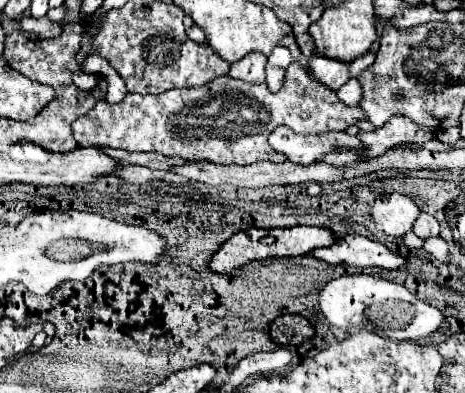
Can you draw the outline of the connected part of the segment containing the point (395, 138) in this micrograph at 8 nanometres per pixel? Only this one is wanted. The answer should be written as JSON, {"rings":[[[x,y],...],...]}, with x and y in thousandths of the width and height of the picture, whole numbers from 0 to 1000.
{"rings":[[[843,295],[822,326],[813,326],[804,336],[774,336],[770,351],[783,356],[783,366],[791,372],[787,397],[809,402],[856,366],[908,372],[933,351],[933,336],[925,326],[912,326],[912,321],[877,305],[873,295]]]}

